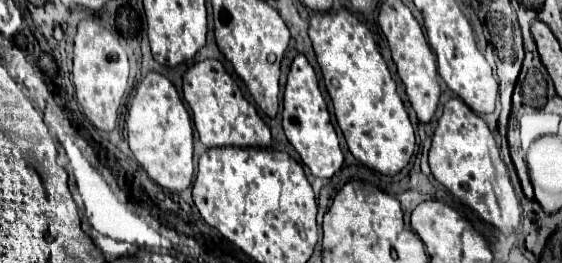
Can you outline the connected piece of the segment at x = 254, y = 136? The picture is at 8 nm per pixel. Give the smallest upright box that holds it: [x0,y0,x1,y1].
[182,60,272,148]

